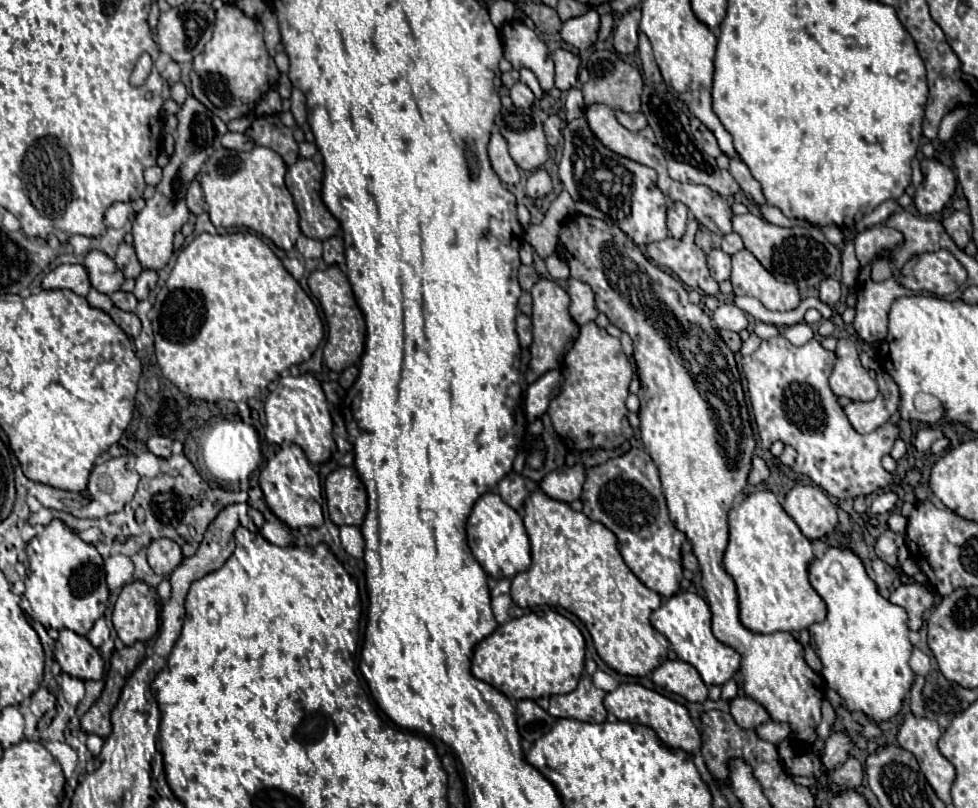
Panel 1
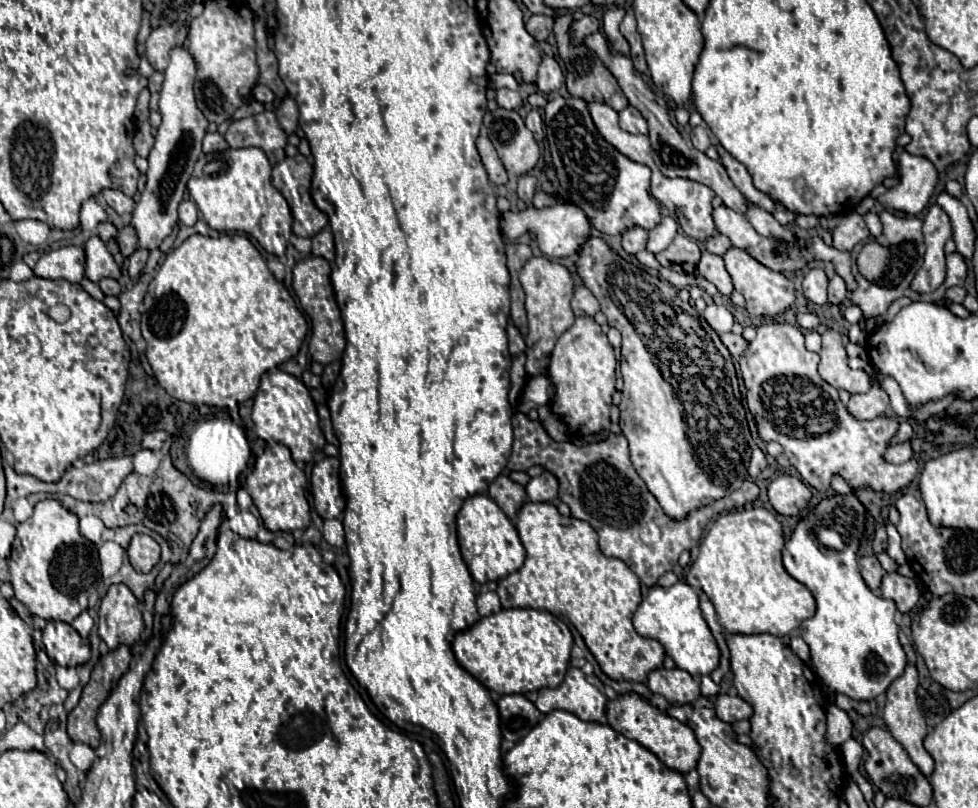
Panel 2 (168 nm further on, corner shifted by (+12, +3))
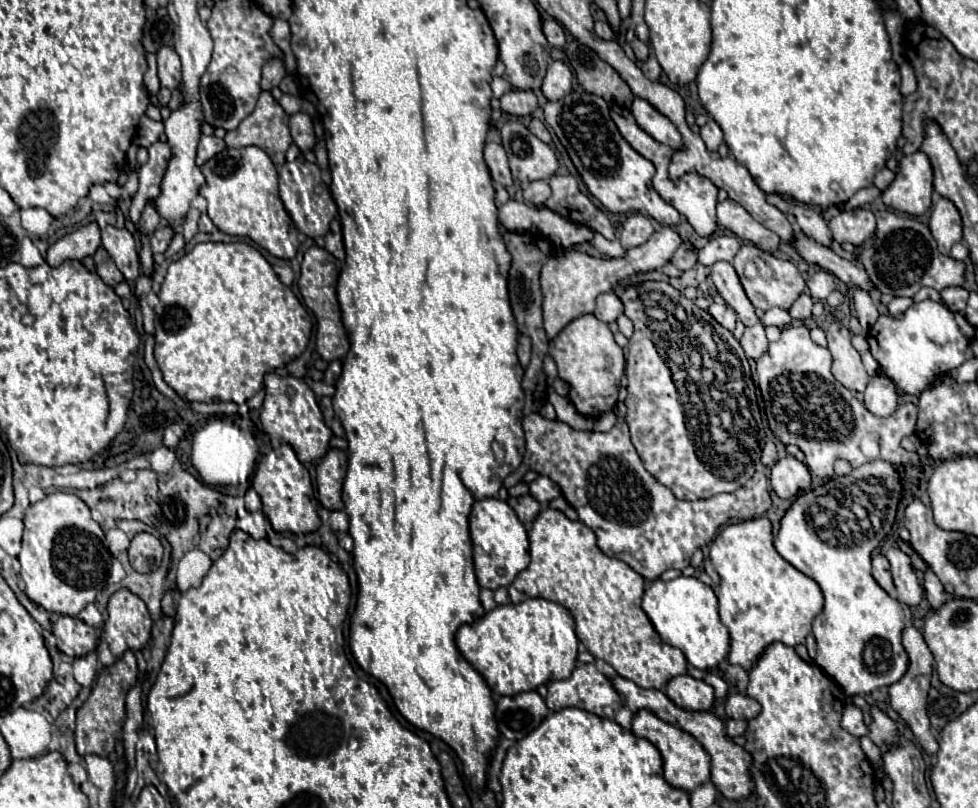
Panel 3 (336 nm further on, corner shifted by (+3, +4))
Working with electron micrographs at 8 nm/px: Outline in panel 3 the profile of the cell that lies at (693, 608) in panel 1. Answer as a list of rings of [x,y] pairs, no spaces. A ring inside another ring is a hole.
[[[677,577],[673,581],[653,581],[643,595],[641,609],[651,619],[659,637],[683,651],[689,665],[709,671],[729,655],[729,633],[717,613],[717,597],[711,587],[695,577]]]

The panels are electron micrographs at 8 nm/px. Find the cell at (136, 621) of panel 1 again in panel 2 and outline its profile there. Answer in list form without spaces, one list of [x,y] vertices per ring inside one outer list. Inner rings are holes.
[[[114,584],[108,588],[98,610],[98,636],[108,644],[110,650],[126,644],[132,646],[142,630],[140,602],[124,584]]]

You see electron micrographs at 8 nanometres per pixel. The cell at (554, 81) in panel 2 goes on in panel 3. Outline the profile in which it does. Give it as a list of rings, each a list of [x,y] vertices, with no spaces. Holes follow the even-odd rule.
[[[553,61],[547,67],[547,75],[543,79],[541,89],[549,101],[555,101],[555,99],[563,99],[563,95],[569,95],[571,85],[573,85],[571,69],[563,61]]]

